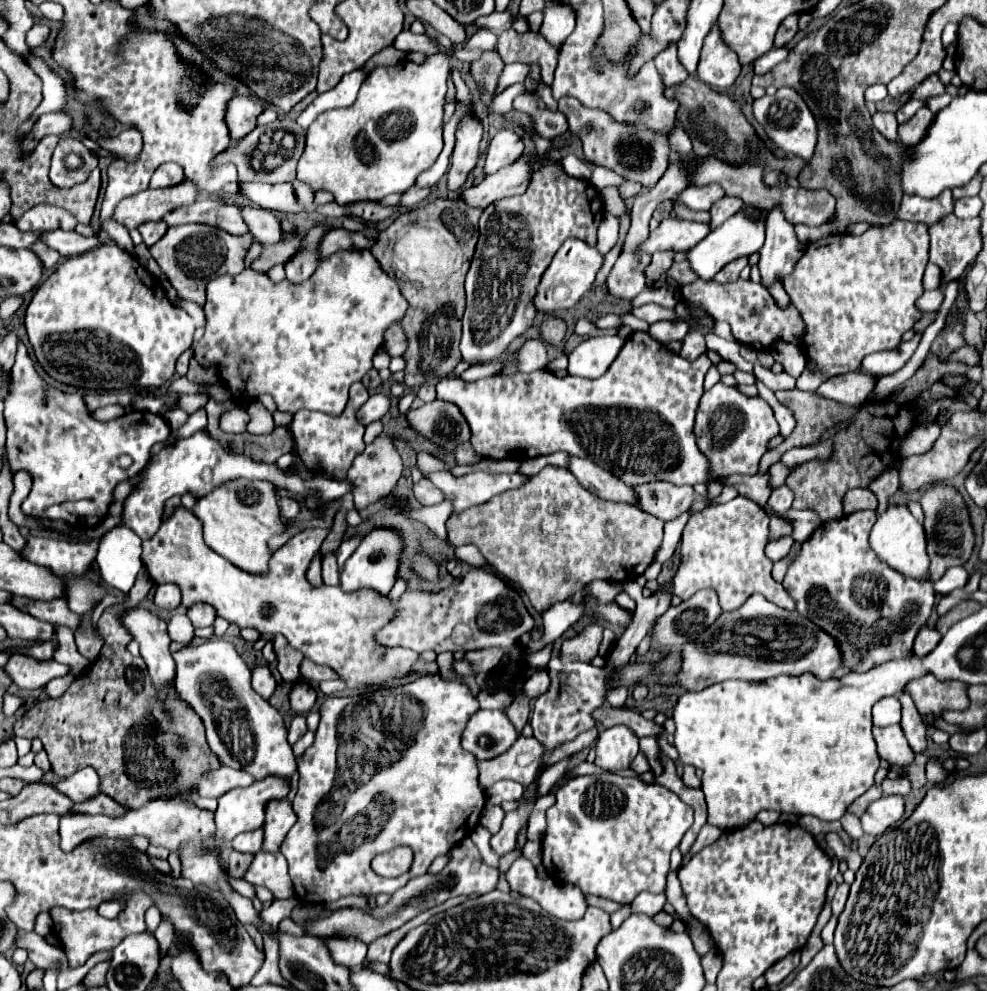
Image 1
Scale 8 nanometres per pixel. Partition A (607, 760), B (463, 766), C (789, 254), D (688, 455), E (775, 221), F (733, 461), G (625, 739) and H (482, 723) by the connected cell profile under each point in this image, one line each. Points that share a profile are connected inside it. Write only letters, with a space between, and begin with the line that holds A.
A G
B
C E
D
F
H

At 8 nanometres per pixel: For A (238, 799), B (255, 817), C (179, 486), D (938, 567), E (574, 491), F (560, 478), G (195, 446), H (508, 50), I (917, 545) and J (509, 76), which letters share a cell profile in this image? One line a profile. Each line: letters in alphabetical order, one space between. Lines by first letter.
A B
C G
D
E F
H
I
J

